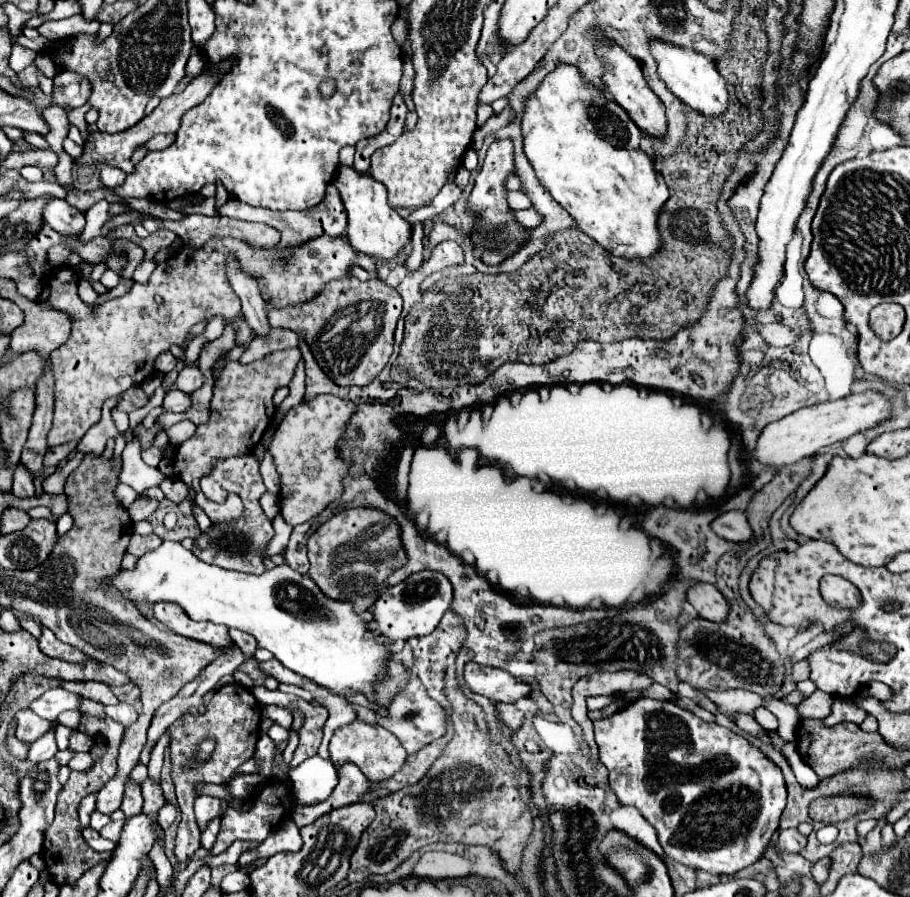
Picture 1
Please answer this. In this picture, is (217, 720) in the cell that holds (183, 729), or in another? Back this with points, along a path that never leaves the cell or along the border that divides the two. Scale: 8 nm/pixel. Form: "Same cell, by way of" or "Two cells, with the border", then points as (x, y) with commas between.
Same cell, by way of (199, 729)

